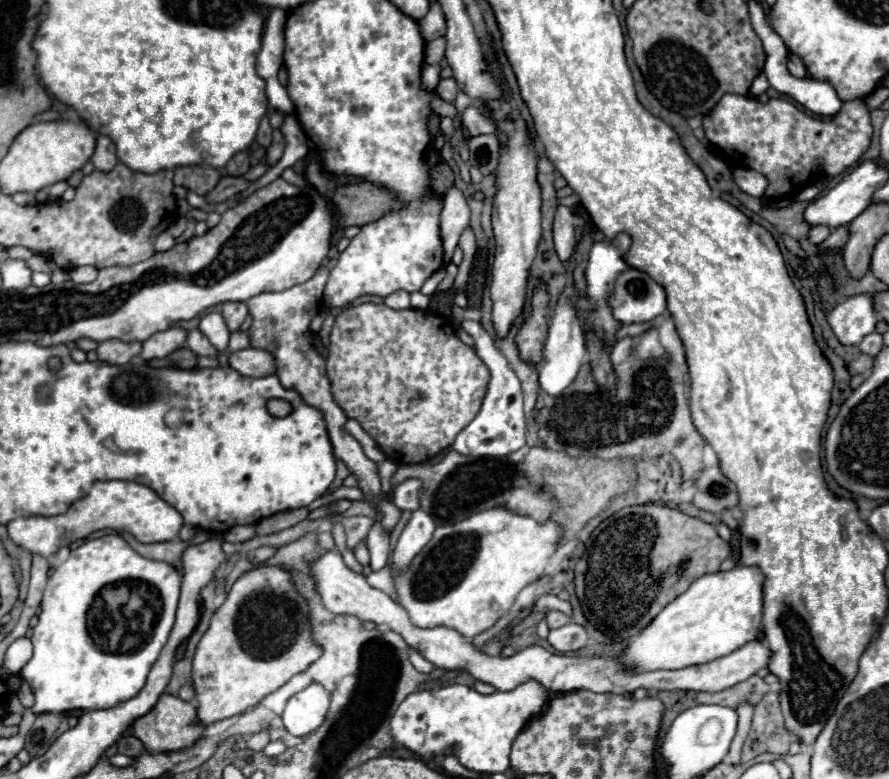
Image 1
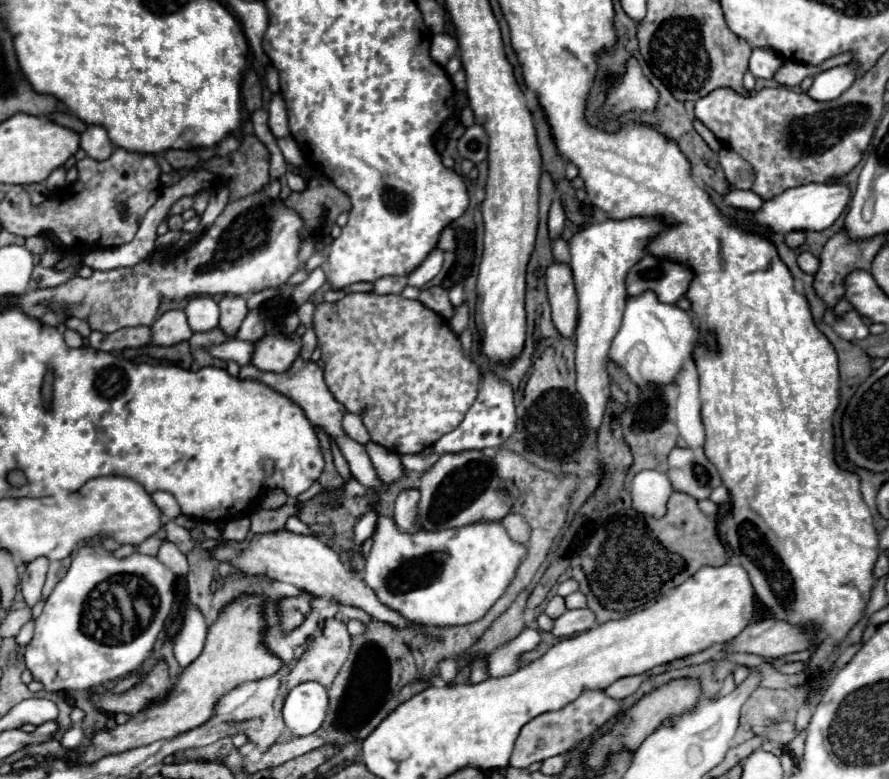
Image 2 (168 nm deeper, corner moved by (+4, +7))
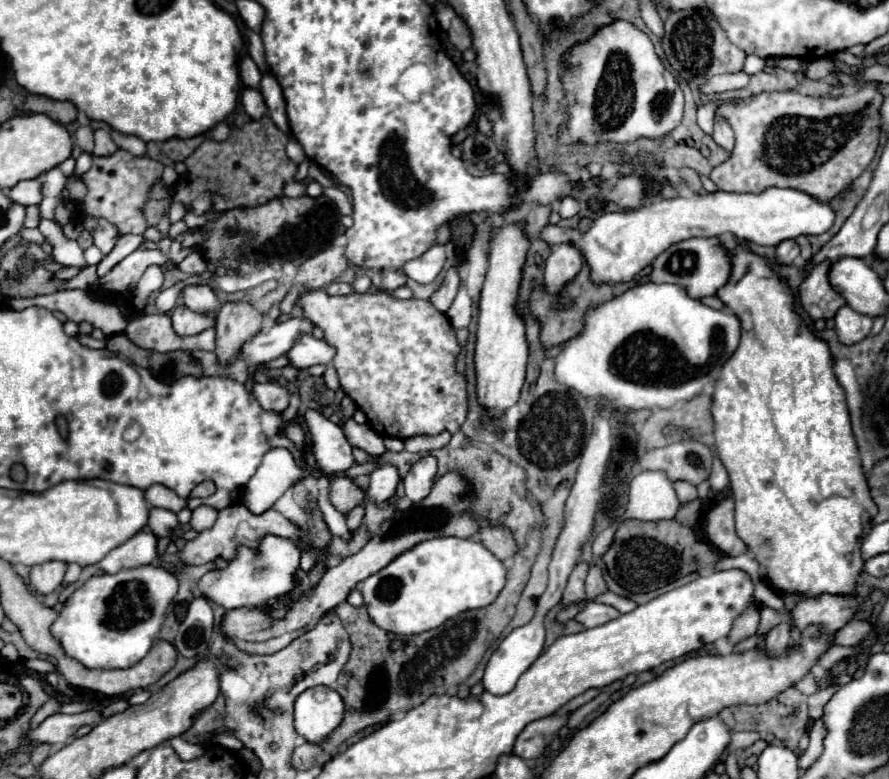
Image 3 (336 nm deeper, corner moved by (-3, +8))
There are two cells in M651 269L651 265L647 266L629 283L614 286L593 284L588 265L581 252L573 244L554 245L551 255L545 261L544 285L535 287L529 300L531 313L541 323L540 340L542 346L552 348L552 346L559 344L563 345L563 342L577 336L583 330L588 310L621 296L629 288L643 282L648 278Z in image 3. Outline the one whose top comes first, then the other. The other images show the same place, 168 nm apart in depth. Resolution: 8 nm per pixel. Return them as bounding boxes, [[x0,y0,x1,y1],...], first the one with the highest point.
[[544,244,584,296],[530,262,651,348]]

